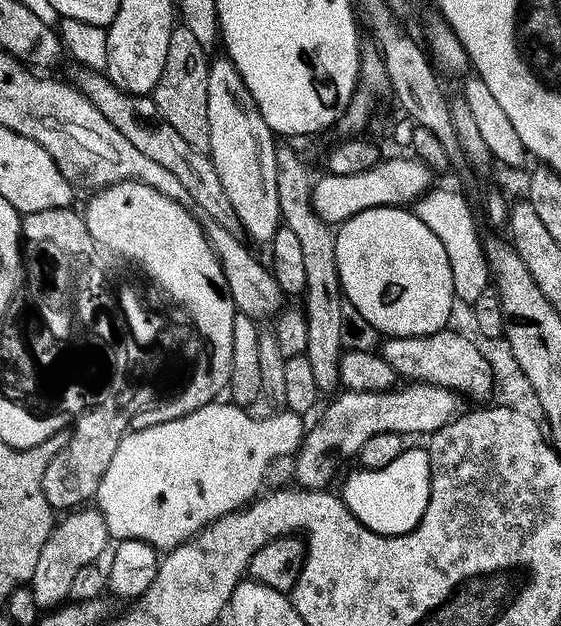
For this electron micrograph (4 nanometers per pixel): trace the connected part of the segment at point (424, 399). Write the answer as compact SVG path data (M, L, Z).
M413 383L396 385L387 391L346 391L341 390L333 403L319 412L320 420L307 428L304 442L295 452L296 479L301 488L319 491L329 486L328 482L336 475L343 459L359 456L362 445L374 437L374 433L398 433L427 436L442 429L461 410L461 396L457 392L430 385Z

